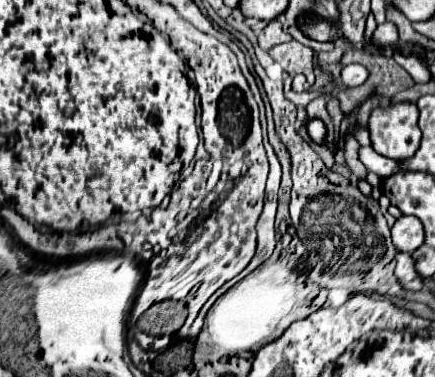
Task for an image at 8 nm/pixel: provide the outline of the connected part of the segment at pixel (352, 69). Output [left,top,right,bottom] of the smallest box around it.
[342,65,368,87]

